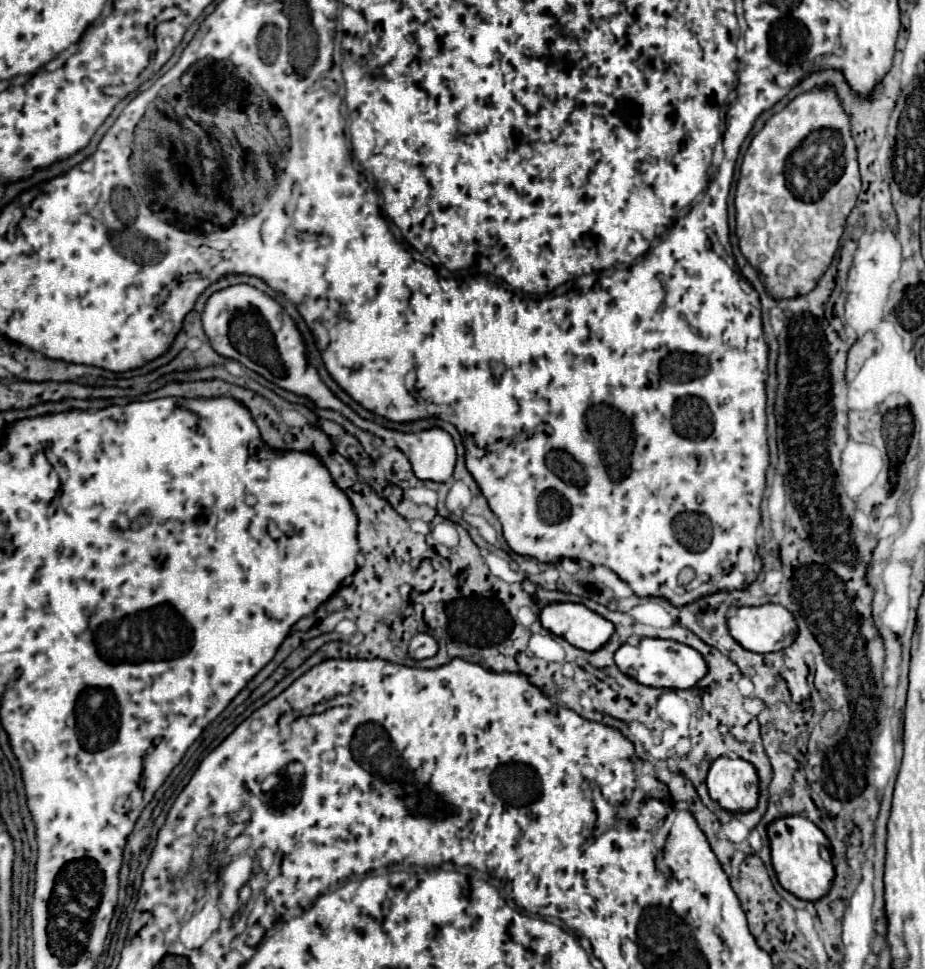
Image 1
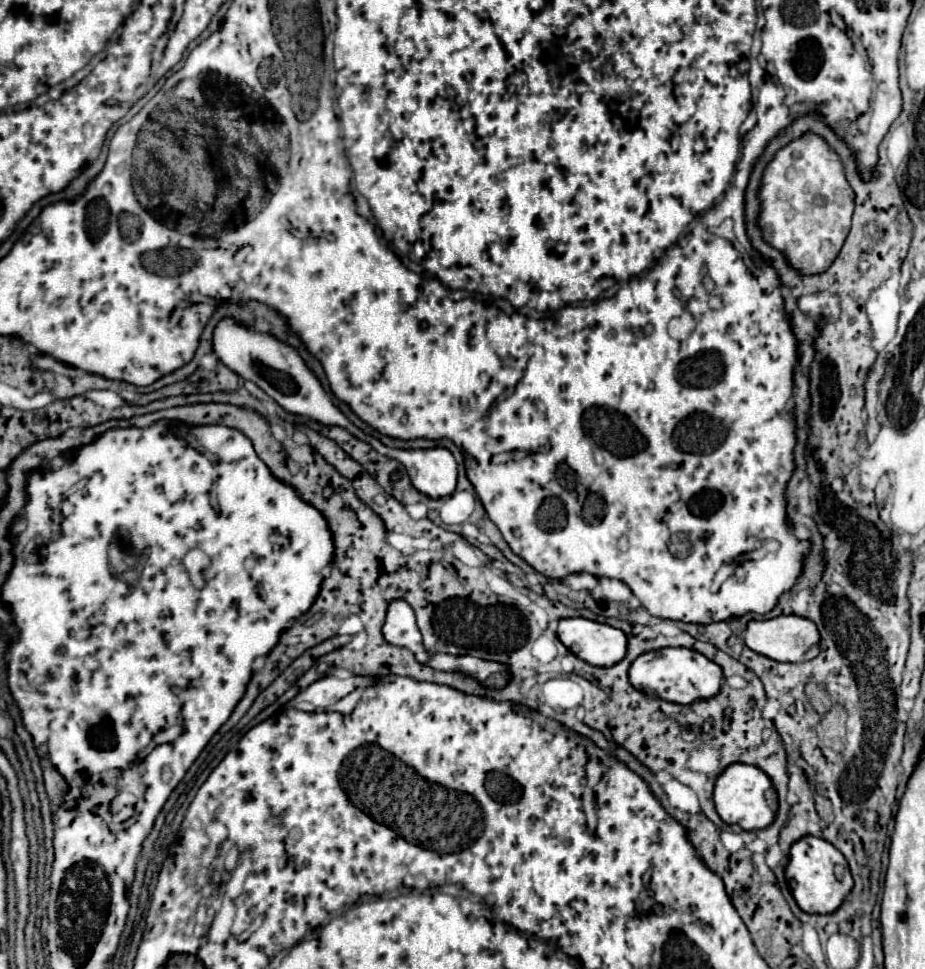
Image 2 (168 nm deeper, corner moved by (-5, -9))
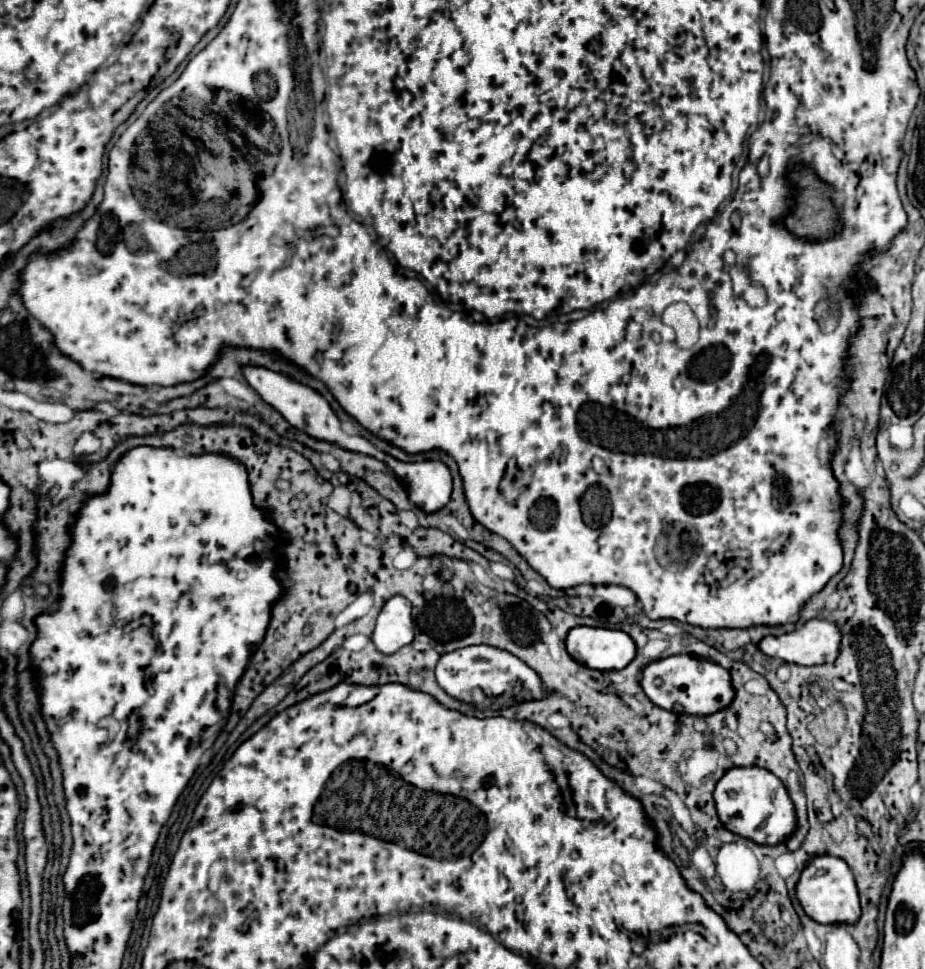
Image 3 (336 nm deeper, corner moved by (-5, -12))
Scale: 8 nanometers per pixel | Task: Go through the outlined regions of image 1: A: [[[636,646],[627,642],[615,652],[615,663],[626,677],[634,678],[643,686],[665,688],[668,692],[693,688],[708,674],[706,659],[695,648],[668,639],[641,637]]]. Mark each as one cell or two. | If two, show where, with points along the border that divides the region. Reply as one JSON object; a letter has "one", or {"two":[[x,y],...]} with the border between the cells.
{"A":"one"}

